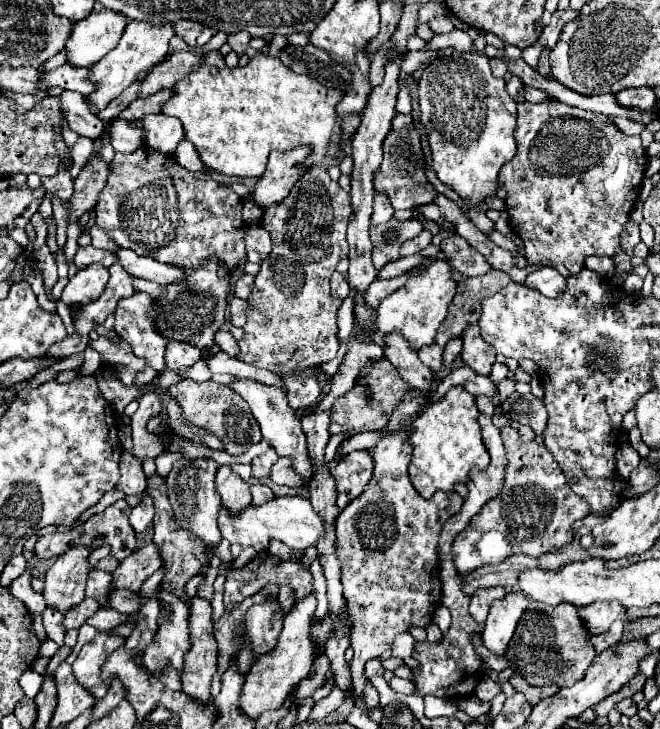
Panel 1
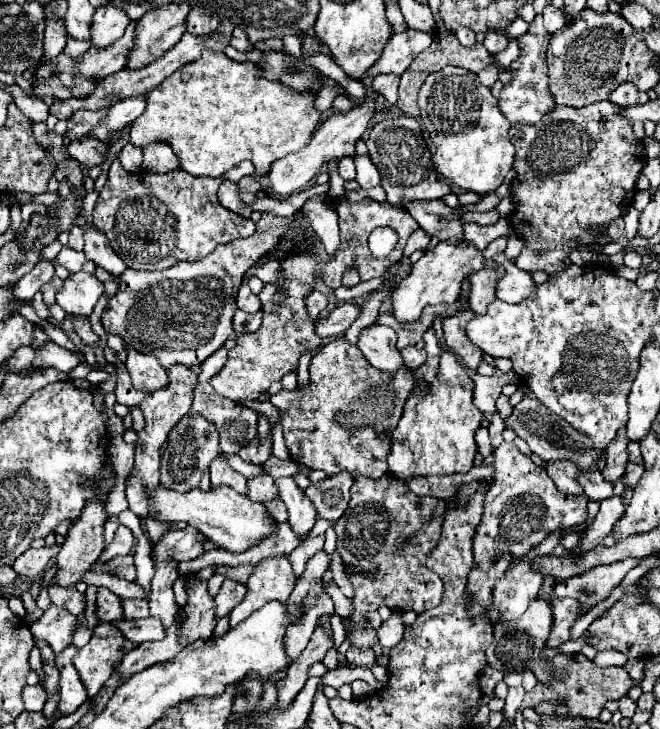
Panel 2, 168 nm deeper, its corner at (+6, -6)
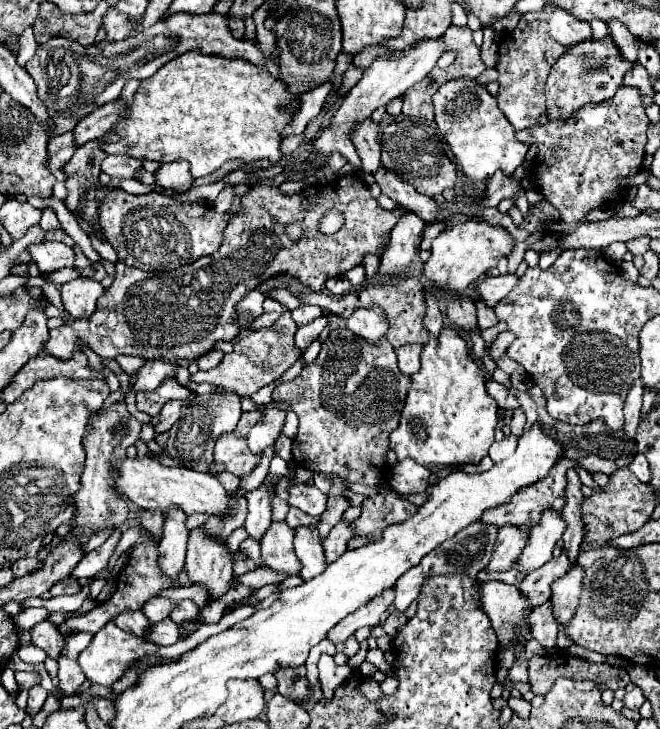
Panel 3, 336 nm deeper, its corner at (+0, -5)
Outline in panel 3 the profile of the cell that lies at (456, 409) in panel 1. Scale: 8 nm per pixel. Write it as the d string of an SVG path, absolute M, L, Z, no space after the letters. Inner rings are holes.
M443 328L437 342L431 338L421 354L421 370L411 376L411 388L407 394L405 408L397 430L389 436L389 446L397 454L397 462L411 458L421 466L457 466L457 464L479 464L487 456L489 446L495 440L497 426L497 404L485 390L485 374L471 360L467 342L453 328Z

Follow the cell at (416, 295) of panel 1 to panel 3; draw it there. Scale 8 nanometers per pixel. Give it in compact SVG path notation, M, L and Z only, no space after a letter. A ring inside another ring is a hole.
M469 220L465 224L459 224L459 226L453 226L451 230L441 232L433 240L431 256L423 264L421 274L429 282L431 288L449 292L453 298L457 298L457 296L463 296L463 292L467 290L467 286L471 282L475 282L479 276L483 276L489 268L495 268L497 260L511 252L511 246L513 246L513 240L505 228Z

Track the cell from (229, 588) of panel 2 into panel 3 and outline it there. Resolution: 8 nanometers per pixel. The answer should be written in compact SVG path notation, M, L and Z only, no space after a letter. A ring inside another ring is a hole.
M257 568L257 570L247 572L247 574L243 574L243 576L237 578L237 582L239 582L241 586L253 588L253 590L259 590L259 588L263 588L265 584L271 584L271 582L279 584L279 582L283 582L283 580L285 580L283 574L275 574L275 572L267 570L267 568Z

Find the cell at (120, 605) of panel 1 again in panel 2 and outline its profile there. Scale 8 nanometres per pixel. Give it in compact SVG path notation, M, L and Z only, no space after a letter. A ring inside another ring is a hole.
M129 599L129 601L123 601L123 609L125 609L125 619L149 617L149 601L147 599Z

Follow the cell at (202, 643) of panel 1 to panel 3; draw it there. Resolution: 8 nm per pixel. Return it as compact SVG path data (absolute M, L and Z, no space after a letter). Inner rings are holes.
M195 528L189 534L185 572L193 584L207 588L209 602L221 600L233 584L231 554L225 552L223 542L211 538L201 528Z

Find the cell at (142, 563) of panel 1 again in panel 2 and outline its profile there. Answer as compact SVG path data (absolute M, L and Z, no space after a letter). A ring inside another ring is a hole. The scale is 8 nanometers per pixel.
M191 525L183 531L169 531L153 547L153 559L189 561L205 553L203 549L205 543L207 543L207 537L199 535L199 531L195 531L195 527Z

